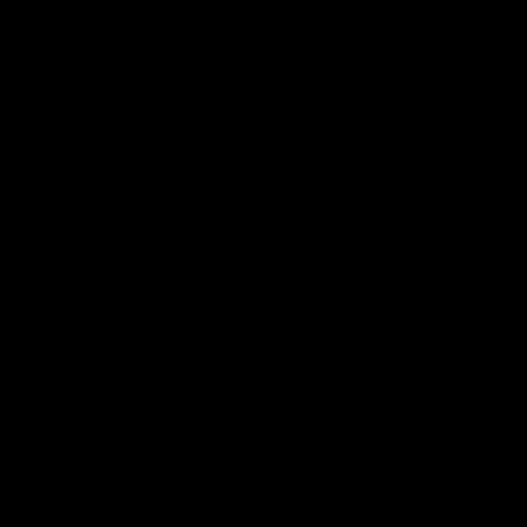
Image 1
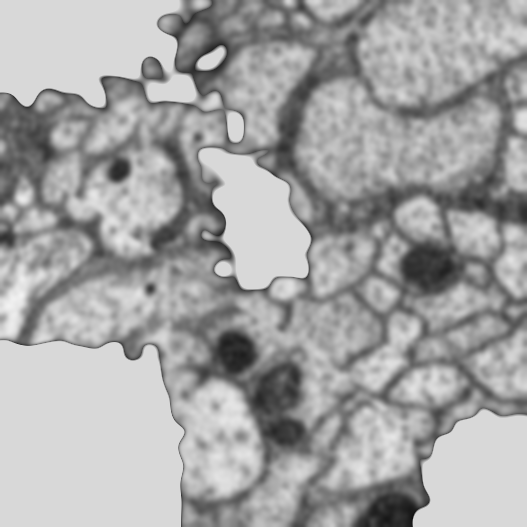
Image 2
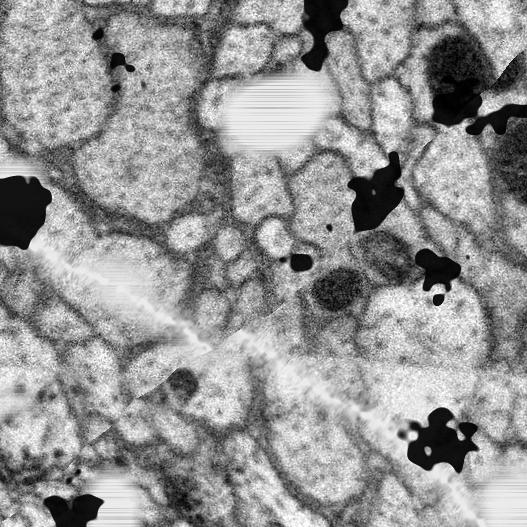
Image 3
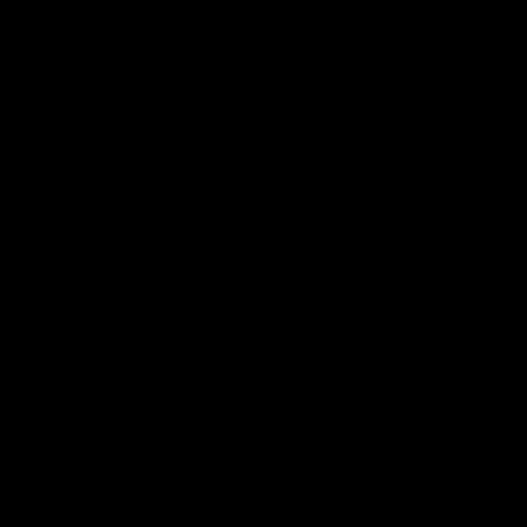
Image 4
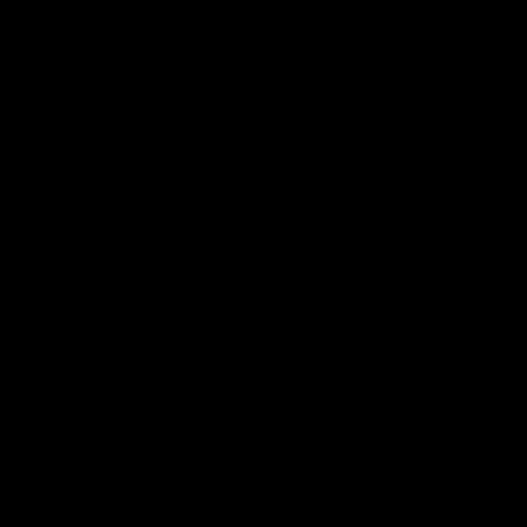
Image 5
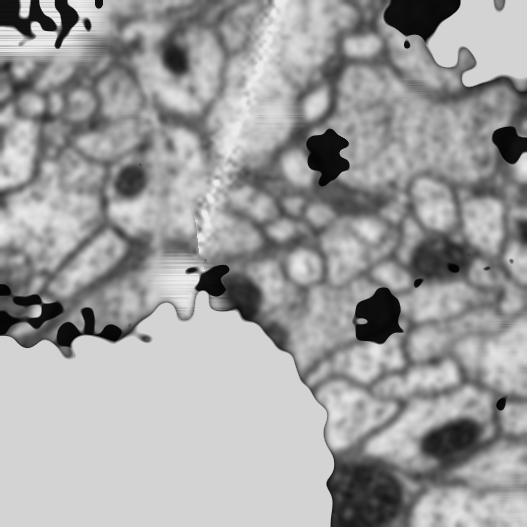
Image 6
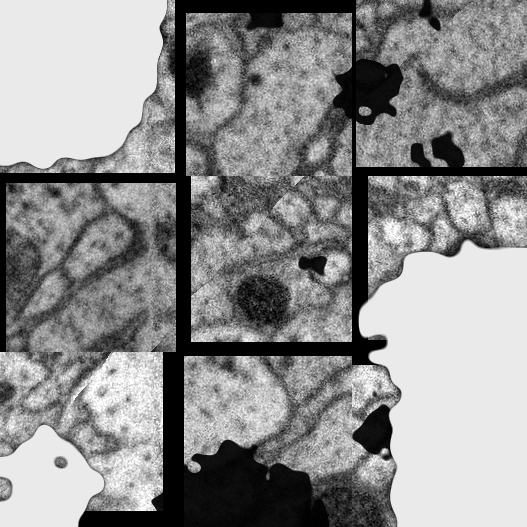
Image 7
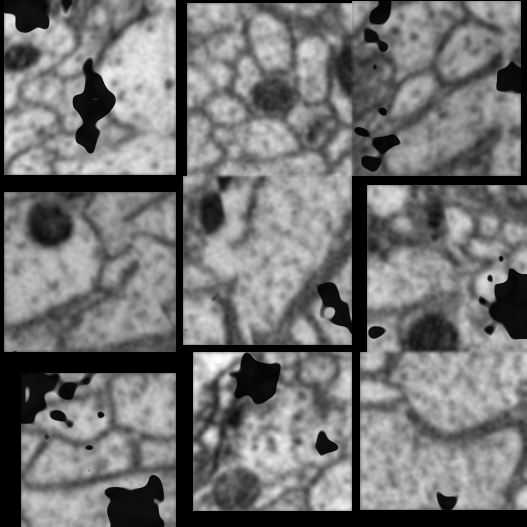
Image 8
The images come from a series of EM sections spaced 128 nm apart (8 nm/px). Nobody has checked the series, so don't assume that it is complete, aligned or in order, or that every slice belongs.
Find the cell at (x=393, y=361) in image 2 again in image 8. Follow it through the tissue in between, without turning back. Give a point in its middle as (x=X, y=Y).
(x=171, y=219)

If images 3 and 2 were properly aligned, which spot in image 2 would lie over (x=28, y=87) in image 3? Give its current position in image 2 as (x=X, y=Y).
(x=416, y=23)

